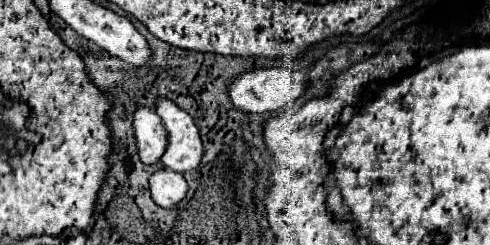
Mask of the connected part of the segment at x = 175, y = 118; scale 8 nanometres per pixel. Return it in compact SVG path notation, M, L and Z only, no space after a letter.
M156 98L154 112L166 128L166 150L160 162L176 172L194 170L202 158L202 142L192 116L168 98Z

